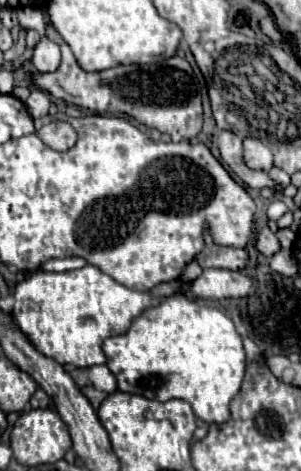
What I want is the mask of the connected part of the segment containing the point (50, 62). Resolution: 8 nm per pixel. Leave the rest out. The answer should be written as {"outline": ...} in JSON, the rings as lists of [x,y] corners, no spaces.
{"outline":[[[42,36],[32,54],[32,64],[38,72],[54,72],[60,66],[60,48],[50,38]]]}

